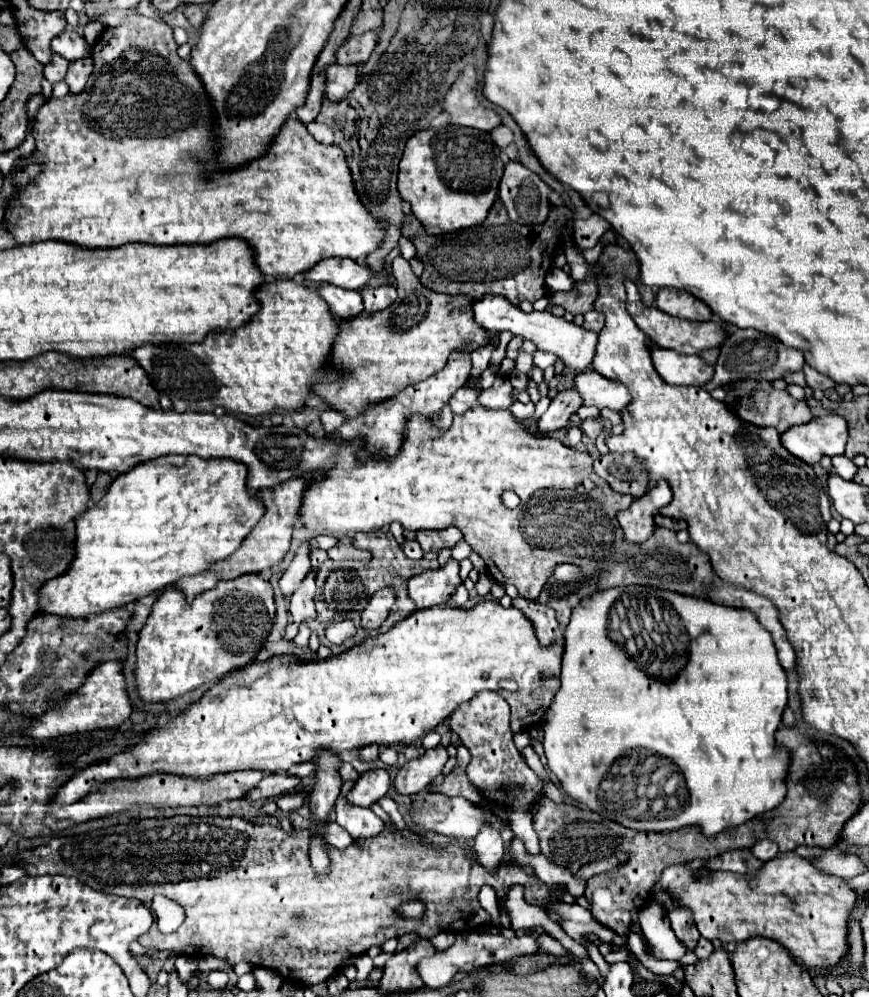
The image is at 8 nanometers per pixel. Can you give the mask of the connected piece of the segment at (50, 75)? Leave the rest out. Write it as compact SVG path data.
M53 55L53 59L45 65L45 79L49 81L49 83L57 83L57 81L63 81L63 77L65 77L65 73L67 73L67 65L69 65L69 61L65 61L63 57L57 57L57 55Z

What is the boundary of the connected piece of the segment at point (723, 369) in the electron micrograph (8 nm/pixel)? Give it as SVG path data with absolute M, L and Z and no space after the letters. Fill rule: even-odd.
M735 329L729 339L723 343L721 347L721 355L715 367L715 377L709 381L709 391L713 391L715 387L721 387L725 383L731 381L739 381L739 379L781 379L789 373L801 371L805 365L803 353L797 349L789 349L785 347L777 337L773 335L765 335L753 329Z

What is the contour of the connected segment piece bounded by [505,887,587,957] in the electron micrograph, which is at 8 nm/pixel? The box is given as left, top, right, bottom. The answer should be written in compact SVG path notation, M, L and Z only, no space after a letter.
M513 887L509 891L509 897L505 899L505 907L509 911L509 917L511 917L511 929L517 931L517 929L531 929L531 927L543 927L549 935L553 935L555 939L561 941L561 945L577 955L577 957L587 957L587 951L583 945L575 943L557 923L553 923L547 913L541 909L541 907L533 907L529 903L525 903L523 899L523 889L521 887Z

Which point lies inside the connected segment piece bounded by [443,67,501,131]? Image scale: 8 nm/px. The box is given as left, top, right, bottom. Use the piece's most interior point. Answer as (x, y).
(461, 102)

